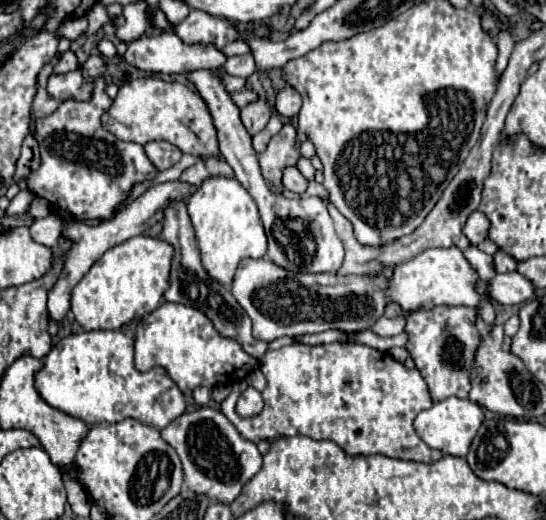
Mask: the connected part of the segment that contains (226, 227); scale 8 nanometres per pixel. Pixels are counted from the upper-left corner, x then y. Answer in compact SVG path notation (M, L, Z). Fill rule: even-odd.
M213 176L205 180L189 198L189 216L201 250L201 260L211 278L229 286L243 258L263 258L267 252L267 236L261 228L261 216L255 200L237 178Z

